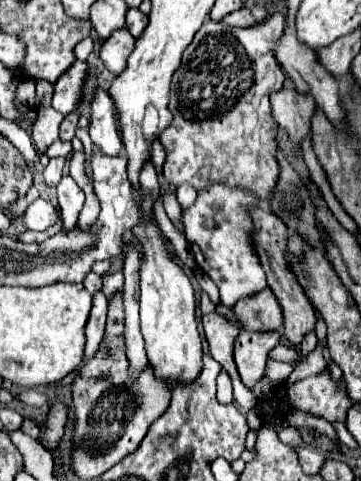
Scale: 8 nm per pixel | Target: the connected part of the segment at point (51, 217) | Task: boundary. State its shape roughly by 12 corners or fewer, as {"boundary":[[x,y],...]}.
{"boundary":[[35,200],[25,212],[29,230],[45,230],[59,220],[53,204]]}

